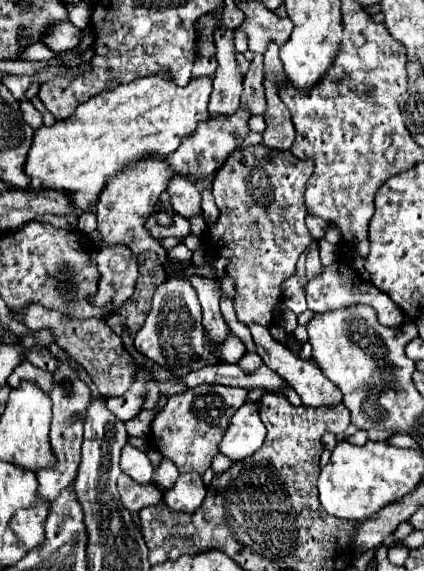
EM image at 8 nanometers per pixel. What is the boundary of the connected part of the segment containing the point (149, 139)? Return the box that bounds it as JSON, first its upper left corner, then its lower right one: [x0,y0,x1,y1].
[24,73,212,211]

